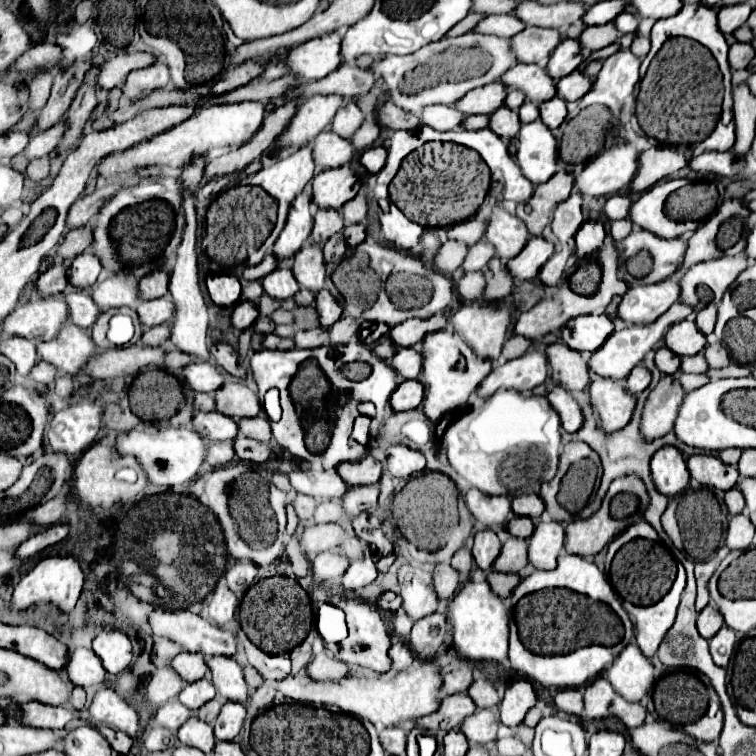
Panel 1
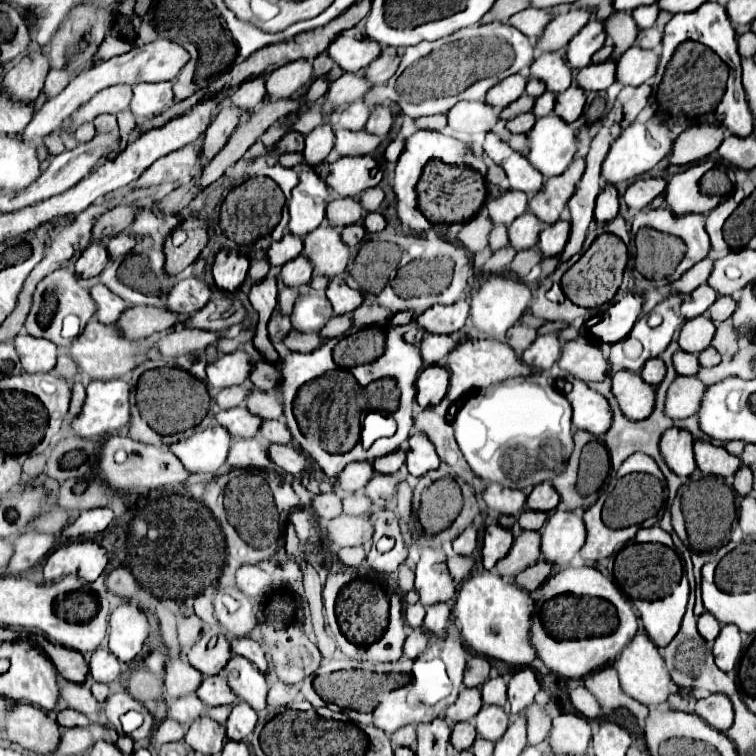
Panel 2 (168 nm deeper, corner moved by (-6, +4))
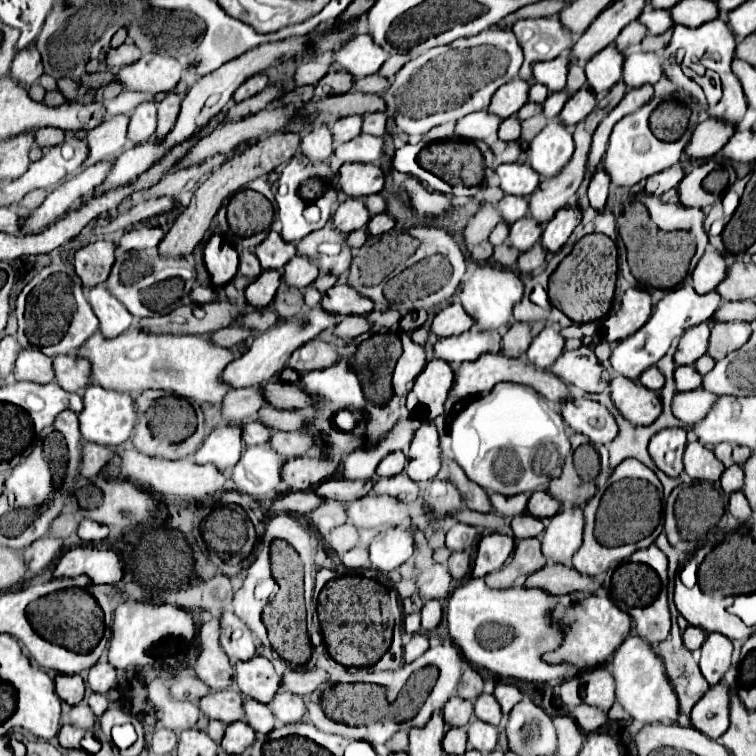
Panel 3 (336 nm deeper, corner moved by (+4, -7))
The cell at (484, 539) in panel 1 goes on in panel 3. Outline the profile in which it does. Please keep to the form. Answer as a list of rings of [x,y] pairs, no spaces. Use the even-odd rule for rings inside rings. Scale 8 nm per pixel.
[[[498,532],[484,536],[478,544],[478,554],[474,560],[472,576],[480,578],[494,570],[500,570],[512,550],[514,550],[514,538],[506,534],[498,534]]]

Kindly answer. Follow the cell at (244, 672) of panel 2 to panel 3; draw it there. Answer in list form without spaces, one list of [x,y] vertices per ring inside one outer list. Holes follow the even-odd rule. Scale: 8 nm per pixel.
[[[246,696],[246,708],[244,708],[246,724],[250,724],[260,734],[270,734],[274,730],[274,714],[268,704],[260,704]]]

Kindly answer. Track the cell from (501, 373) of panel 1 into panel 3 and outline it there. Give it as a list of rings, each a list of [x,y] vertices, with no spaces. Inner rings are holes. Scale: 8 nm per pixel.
[[[546,326],[530,344],[528,360],[538,368],[550,368],[554,360],[564,352],[564,338],[552,326]]]

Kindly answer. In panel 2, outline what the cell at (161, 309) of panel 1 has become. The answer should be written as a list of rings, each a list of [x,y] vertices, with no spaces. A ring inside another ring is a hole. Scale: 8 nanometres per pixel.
[[[188,277],[178,281],[166,299],[166,309],[178,313],[180,317],[190,317],[198,309],[202,309],[210,299],[210,289],[202,279]]]

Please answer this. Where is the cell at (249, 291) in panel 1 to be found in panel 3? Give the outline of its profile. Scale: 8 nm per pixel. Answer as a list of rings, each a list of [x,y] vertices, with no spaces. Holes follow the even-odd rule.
[[[244,250],[244,252],[240,254],[240,266],[238,266],[238,274],[246,276],[250,282],[252,282],[252,280],[256,280],[256,278],[262,274],[260,262],[258,262],[258,258],[256,258],[252,252]]]

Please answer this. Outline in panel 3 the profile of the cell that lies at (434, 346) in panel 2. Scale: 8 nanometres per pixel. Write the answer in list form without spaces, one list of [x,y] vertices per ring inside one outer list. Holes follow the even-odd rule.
[[[468,330],[460,336],[450,338],[438,338],[434,344],[434,356],[442,358],[446,362],[454,362],[456,366],[462,362],[472,362],[480,358],[484,352],[500,352],[502,348],[502,336],[498,330],[482,332],[482,330]]]

